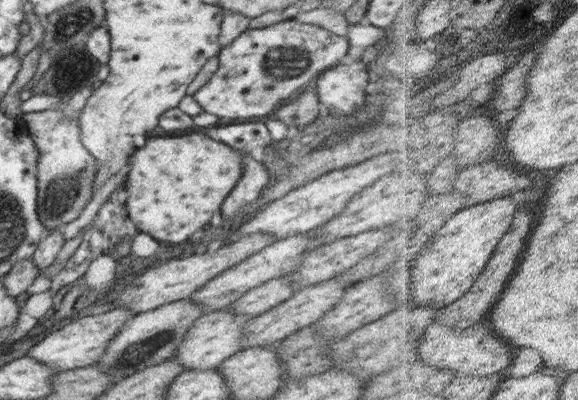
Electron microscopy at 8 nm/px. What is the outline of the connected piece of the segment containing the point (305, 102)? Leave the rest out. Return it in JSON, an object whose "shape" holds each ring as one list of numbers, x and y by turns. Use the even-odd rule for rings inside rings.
{"shape":[[312,83,310,89,303,90,298,97,283,103,275,111,276,119,283,121,289,127,308,128,319,115,318,105,320,105,320,102,316,83]]}

